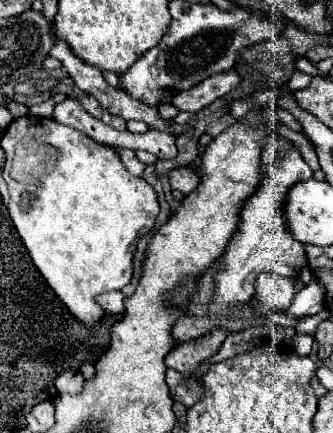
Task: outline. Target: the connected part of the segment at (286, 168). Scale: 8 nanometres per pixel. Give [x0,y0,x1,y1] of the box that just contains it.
[211,141,313,317]

